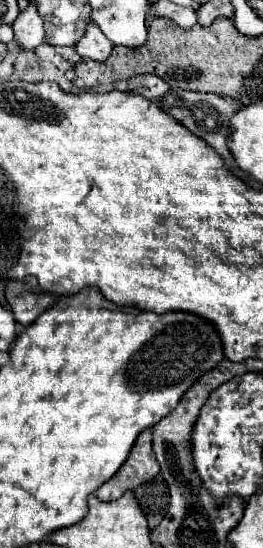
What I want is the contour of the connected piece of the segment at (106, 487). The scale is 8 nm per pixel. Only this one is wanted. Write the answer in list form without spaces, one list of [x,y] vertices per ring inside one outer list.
[[[144,430],[136,438],[126,462],[120,466],[120,470],[108,482],[104,482],[96,490],[96,496],[106,502],[118,500],[124,492],[134,490],[136,486],[152,480],[158,472],[160,472],[160,466],[158,466],[156,454],[152,450],[152,430]]]

